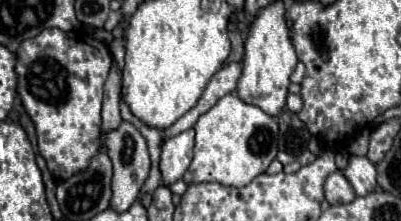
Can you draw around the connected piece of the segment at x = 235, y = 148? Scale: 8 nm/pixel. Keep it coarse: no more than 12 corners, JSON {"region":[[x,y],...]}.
{"region":[[235,93],[197,119],[187,185],[245,187],[277,119]]}

